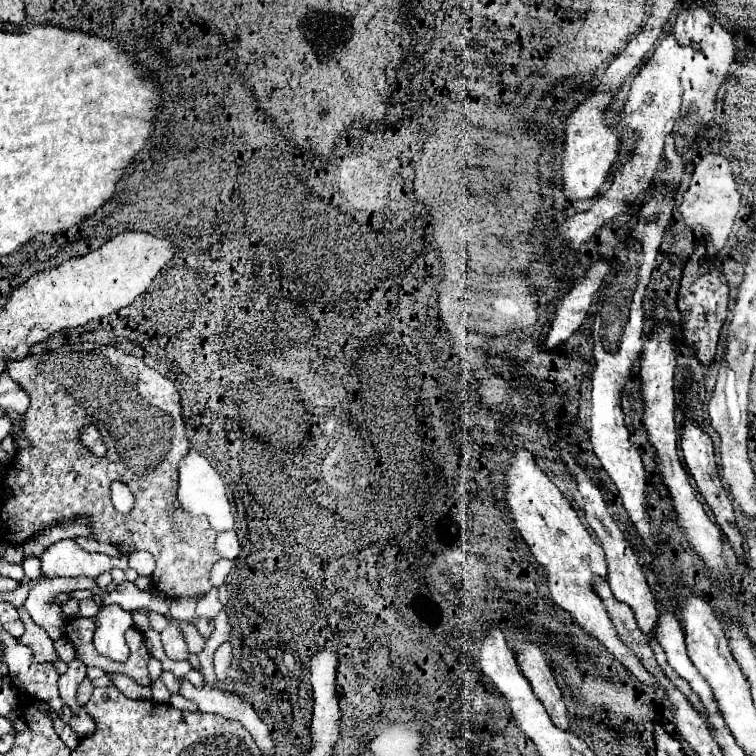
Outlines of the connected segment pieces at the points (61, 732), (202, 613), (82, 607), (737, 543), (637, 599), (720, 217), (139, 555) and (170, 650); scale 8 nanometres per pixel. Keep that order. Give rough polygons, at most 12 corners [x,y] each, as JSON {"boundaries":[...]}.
{"boundaries":[[[52,712],[56,734],[64,740],[74,750],[80,738],[60,716]],[[218,588],[198,600],[196,616],[214,619],[223,605]],[[94,599],[79,601],[79,613],[93,617],[99,606]],[[686,410],[682,454],[721,531],[743,558],[744,538],[722,488],[710,436]],[[548,430],[584,496],[586,522],[608,562],[614,598],[634,610],[644,634],[656,600],[632,546],[608,514],[598,486],[566,436]],[[708,154],[678,208],[688,228],[726,244],[740,210],[728,160]],[[130,552],[128,564],[142,576],[154,570],[150,552]],[[176,625],[160,634],[164,652],[174,660],[184,660],[188,648]]]}

